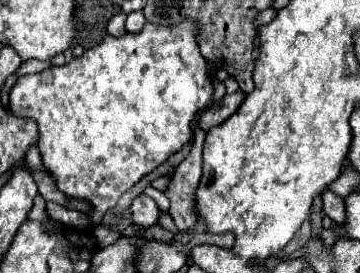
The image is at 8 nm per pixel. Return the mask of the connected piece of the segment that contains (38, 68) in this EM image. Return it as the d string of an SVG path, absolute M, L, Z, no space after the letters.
M30 59L27 62L21 63L16 73L18 75L23 76L26 74L35 74L40 73L46 69L52 67L51 61L39 61L36 59Z

